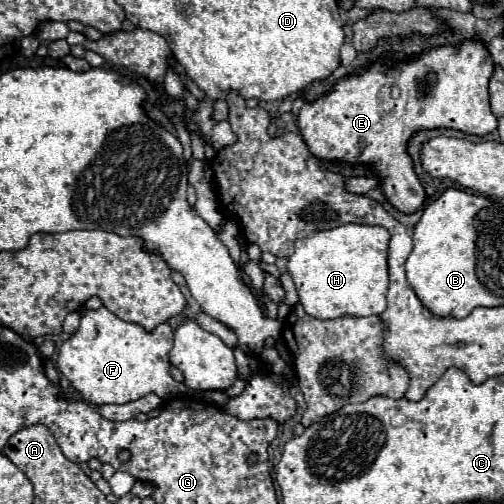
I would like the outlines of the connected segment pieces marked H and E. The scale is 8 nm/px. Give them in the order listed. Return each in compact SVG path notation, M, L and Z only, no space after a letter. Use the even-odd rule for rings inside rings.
M341 225L329 231L317 231L305 239L297 239L293 255L287 259L287 273L291 275L299 301L311 317L337 319L341 315L379 315L387 301L387 245L389 231L371 225Z
M465 41L457 47L435 47L409 63L373 63L367 71L343 77L337 85L315 103L305 103L299 113L299 131L309 151L323 161L341 165L367 165L379 179L385 199L401 213L415 213L425 203L425 191L413 171L407 153L409 139L421 129L455 129L467 135L487 135L497 129L497 117L489 109L487 83L493 75L493 59L481 41Z

